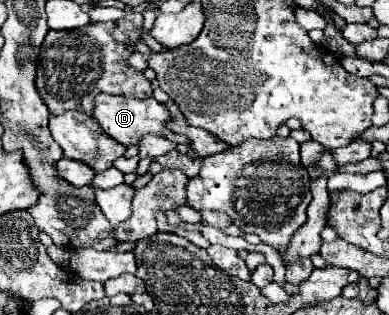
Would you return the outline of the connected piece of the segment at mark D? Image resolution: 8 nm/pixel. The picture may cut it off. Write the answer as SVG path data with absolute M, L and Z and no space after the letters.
M98 94L94 100L94 118L100 124L100 128L114 138L116 142L130 146L140 142L140 138L144 134L156 134L156 136L164 136L174 144L190 144L186 136L172 132L170 128L166 128L166 122L170 120L170 112L166 106L162 106L160 102L156 102L154 98L148 100L138 100L138 98L124 98L124 96L110 96L110 94Z

